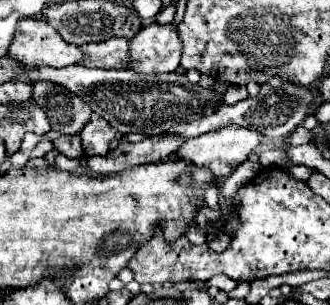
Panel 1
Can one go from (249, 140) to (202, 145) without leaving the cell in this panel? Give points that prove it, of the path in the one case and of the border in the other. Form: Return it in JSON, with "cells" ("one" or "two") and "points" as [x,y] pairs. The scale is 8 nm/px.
{"cells":"one","points":[[225,139]]}

